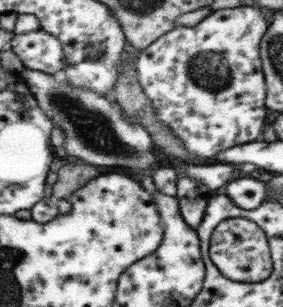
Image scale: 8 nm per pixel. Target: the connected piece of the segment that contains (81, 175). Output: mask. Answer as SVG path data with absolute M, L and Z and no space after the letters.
M69 162L57 167L56 174L57 179L50 187L50 195L53 200L67 199L89 180L97 177L99 171L95 166L75 165L75 163Z

